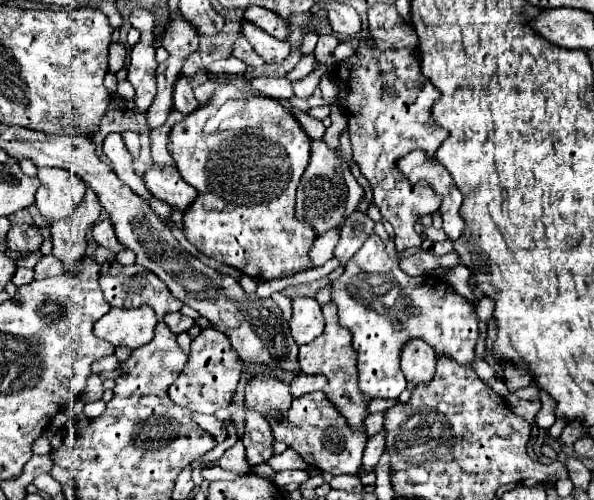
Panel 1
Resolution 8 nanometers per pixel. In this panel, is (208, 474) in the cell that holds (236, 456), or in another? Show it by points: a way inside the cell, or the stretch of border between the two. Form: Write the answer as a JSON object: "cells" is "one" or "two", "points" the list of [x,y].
{"cells":"two","points":[[218,466],[220,468],[223,468],[224,470],[229,470],[230,472],[244,474]]}

